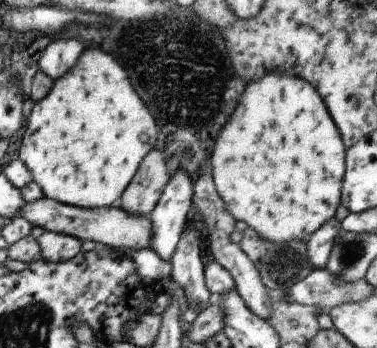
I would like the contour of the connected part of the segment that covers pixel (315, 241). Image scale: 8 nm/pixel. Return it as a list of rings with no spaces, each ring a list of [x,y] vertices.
[[[336,219],[327,222],[308,241],[309,263],[315,269],[325,269],[334,250],[334,241],[340,230],[340,222]]]

